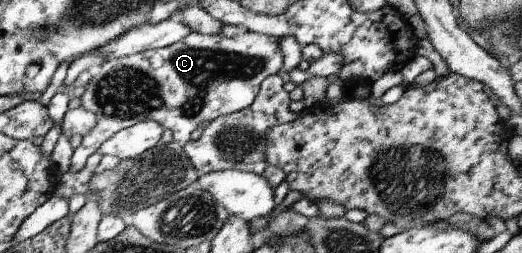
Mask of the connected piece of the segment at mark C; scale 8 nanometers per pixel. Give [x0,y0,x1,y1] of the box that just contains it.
[69,25,283,171]

